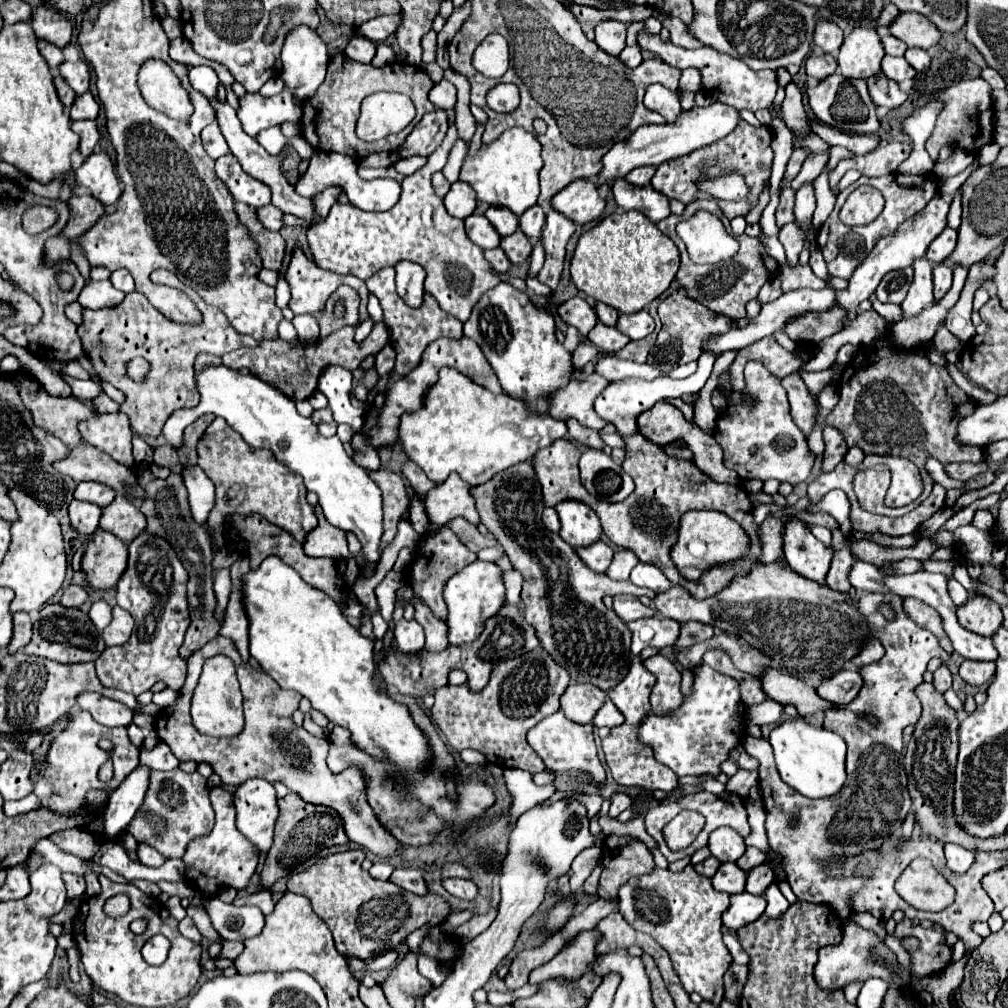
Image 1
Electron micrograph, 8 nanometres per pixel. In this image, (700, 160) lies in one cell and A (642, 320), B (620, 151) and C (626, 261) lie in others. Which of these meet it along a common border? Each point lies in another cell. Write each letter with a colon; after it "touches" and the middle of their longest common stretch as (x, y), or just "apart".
A: apart
B: touches (703, 146)
C: apart

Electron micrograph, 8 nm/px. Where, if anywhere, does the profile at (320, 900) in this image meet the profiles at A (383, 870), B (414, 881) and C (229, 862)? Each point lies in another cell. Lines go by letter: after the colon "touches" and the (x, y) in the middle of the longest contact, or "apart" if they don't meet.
A: touches (377, 878)
B: touches (406, 889)
C: apart

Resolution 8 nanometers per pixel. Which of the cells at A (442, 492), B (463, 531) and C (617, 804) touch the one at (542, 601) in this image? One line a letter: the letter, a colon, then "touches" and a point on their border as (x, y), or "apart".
A: touches (475, 504)
B: touches (493, 537)
C: apart

